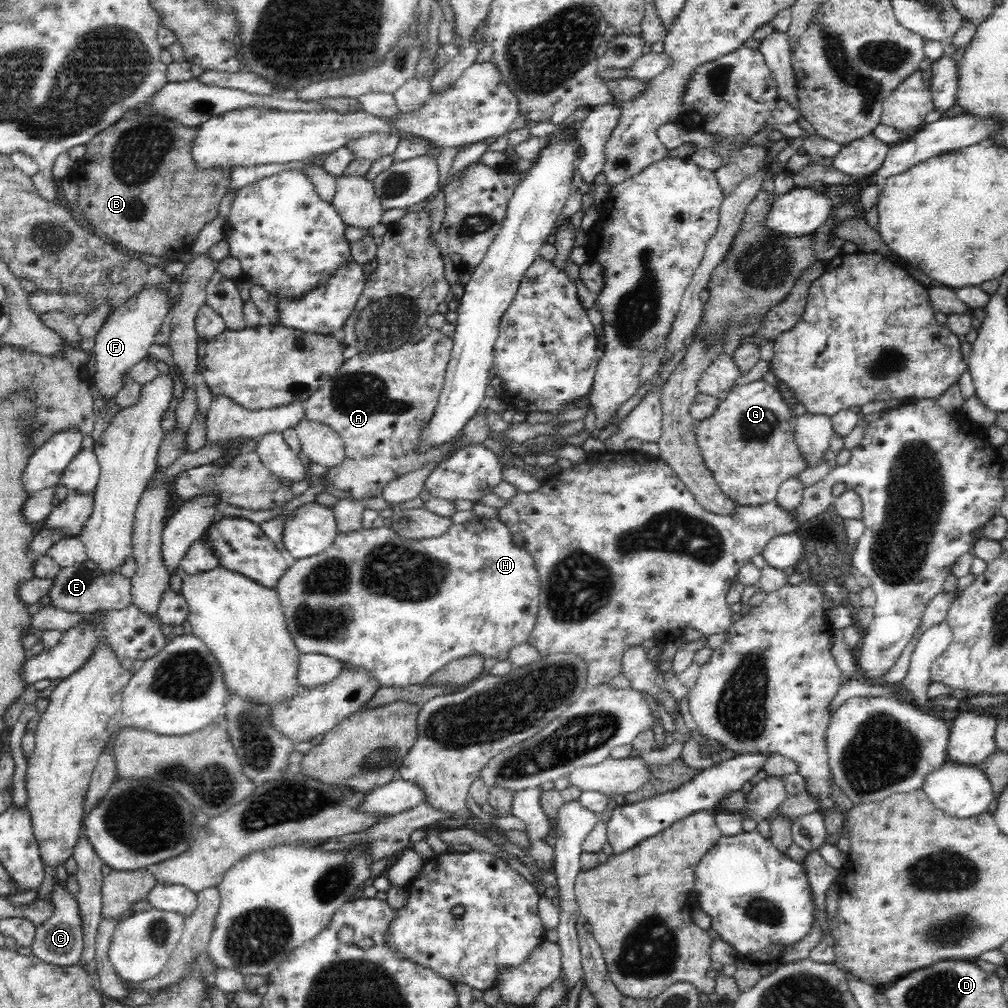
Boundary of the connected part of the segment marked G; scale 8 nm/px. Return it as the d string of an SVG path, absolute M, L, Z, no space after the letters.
M758 379L722 397L710 418L696 423L695 439L702 460L721 491L737 506L770 504L775 500L782 482L796 478L806 468L793 439L792 422L793 417L780 391Z

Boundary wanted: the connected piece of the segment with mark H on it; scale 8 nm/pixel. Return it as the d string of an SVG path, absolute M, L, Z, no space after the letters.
M486 517L477 518L464 525L452 524L448 532L438 537L425 537L424 540L408 540L398 536L390 527L370 528L360 532L339 533L332 546L316 556L297 560L280 577L274 590L277 592L281 608L292 636L301 655L320 654L340 660L346 666L363 669L380 687L422 686L427 678L450 662L478 655L484 660L496 659L500 652L512 651L516 646L530 639L537 622L540 606L540 581L533 558L511 535L510 529L499 520Z

